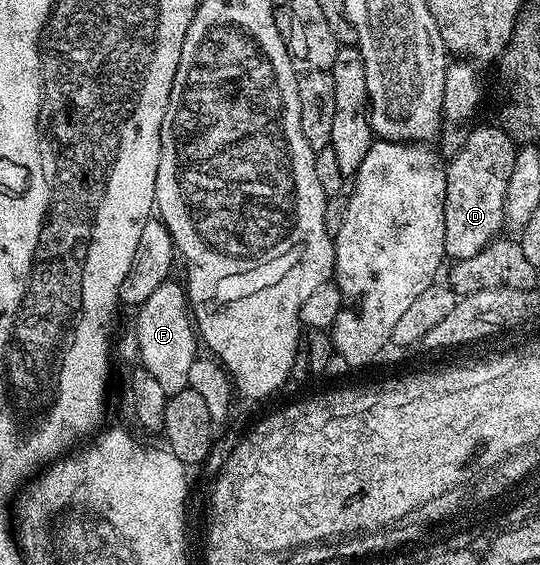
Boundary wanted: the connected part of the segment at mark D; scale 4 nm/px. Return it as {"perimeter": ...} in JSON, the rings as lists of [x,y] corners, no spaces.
{"perimeter":[[[474,128],[466,136],[462,149],[451,158],[446,168],[446,201],[444,202],[444,250],[451,261],[472,258],[487,248],[491,240],[499,235],[498,230],[504,226],[504,200],[507,193],[508,180],[512,175],[515,141],[510,139],[506,129]]]}

